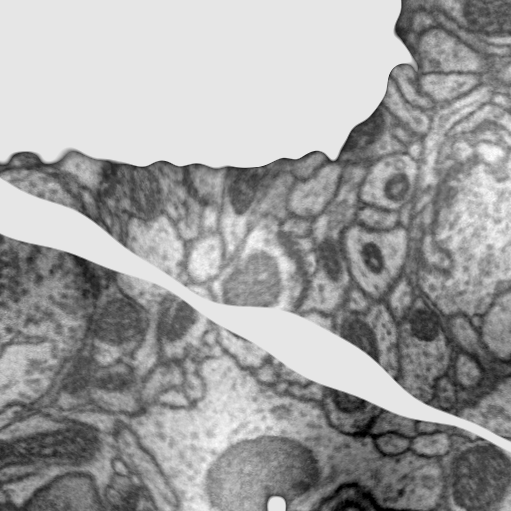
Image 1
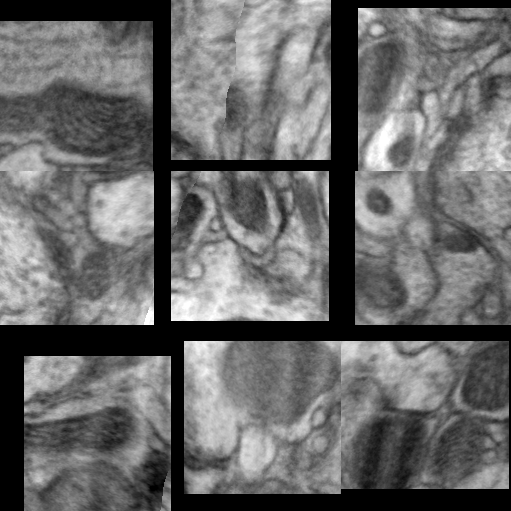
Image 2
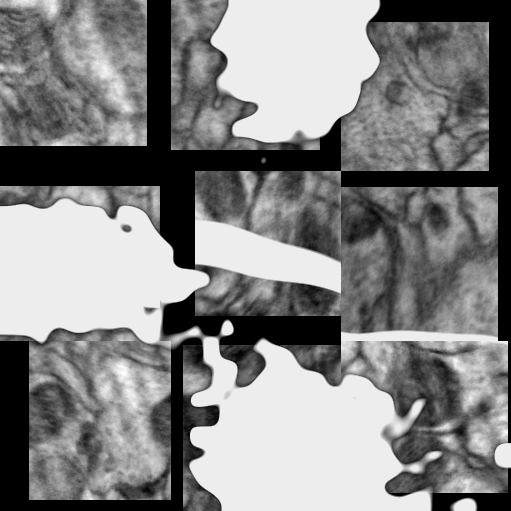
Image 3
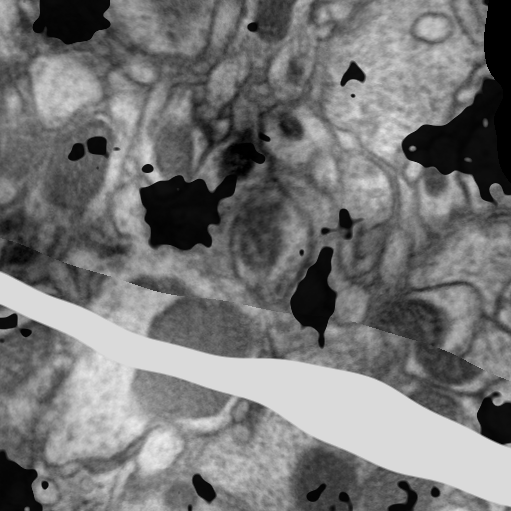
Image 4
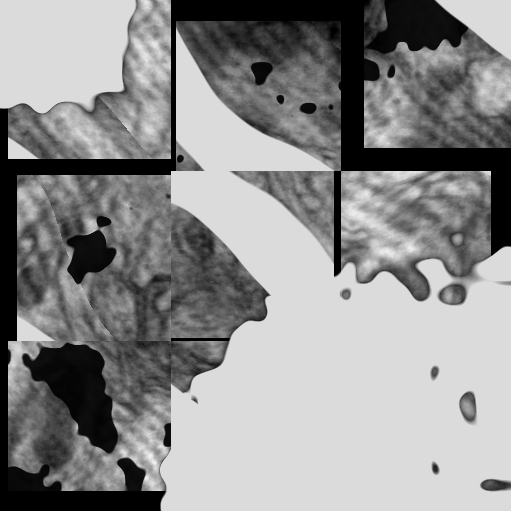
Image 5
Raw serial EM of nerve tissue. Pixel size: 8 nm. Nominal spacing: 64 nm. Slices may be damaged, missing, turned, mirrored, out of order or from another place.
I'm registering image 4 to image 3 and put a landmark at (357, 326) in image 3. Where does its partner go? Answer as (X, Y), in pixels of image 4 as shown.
(350, 244)

